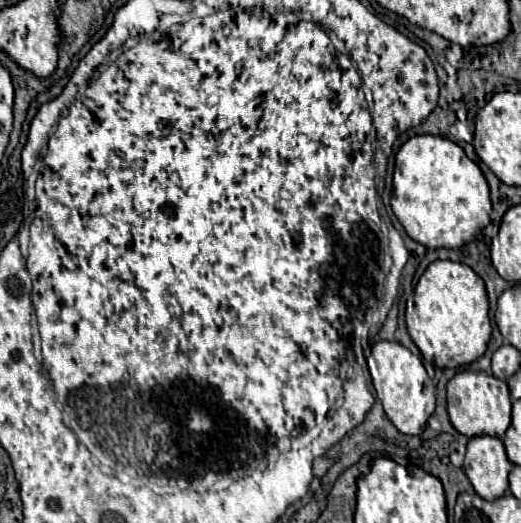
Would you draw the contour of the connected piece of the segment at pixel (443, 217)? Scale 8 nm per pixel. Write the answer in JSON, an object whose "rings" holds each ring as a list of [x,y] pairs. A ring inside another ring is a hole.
{"rings":[[[438,135],[410,137],[398,149],[390,205],[408,237],[432,249],[462,247],[478,229],[490,225],[492,212],[488,181],[480,167],[466,157],[464,149]]]}

